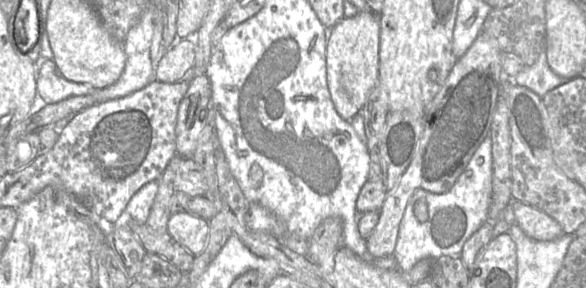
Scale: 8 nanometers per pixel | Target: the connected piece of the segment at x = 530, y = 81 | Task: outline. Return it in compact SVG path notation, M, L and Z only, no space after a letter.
M545 50L540 53L532 65L526 67L512 79L516 85L527 88L540 97L543 97L567 80L569 79L560 77L551 70Z

